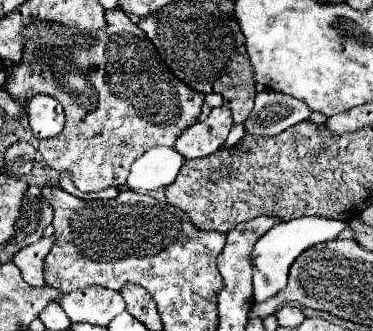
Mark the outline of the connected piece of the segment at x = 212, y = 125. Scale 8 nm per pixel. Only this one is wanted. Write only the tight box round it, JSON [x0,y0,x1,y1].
[174,106,232,160]

